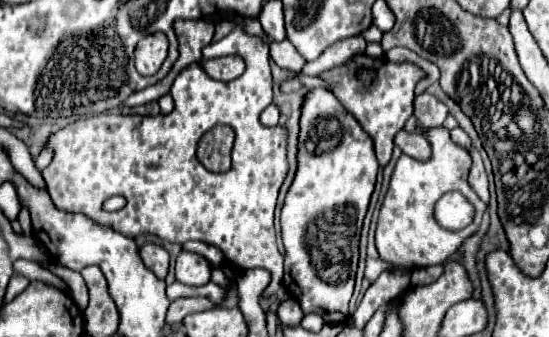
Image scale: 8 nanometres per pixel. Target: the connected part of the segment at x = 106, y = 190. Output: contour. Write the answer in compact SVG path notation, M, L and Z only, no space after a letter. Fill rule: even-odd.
M244 18L234 20L234 30L220 42L208 44L202 50L202 58L216 58L240 54L246 60L246 74L232 82L220 82L210 78L202 64L194 62L184 68L172 84L174 110L158 116L130 116L130 114L96 114L90 118L76 120L66 128L54 132L46 140L46 148L54 152L48 168L42 176L48 186L48 194L56 208L66 212L80 212L90 220L108 226L124 236L136 238L142 234L158 236L160 240L184 244L188 240L200 240L212 244L224 252L224 262L240 272L264 268L272 280L262 292L268 300L282 288L282 256L276 248L274 238L274 208L278 190L288 172L286 162L286 130L281 126L266 127L258 122L260 112L272 102L272 76L268 64L268 42L262 36L252 36L244 30ZM214 126L230 126L235 140L231 151L232 166L224 174L208 172L196 158L196 144L204 132ZM120 194L128 200L126 208L108 214L102 212L102 202L108 196Z

